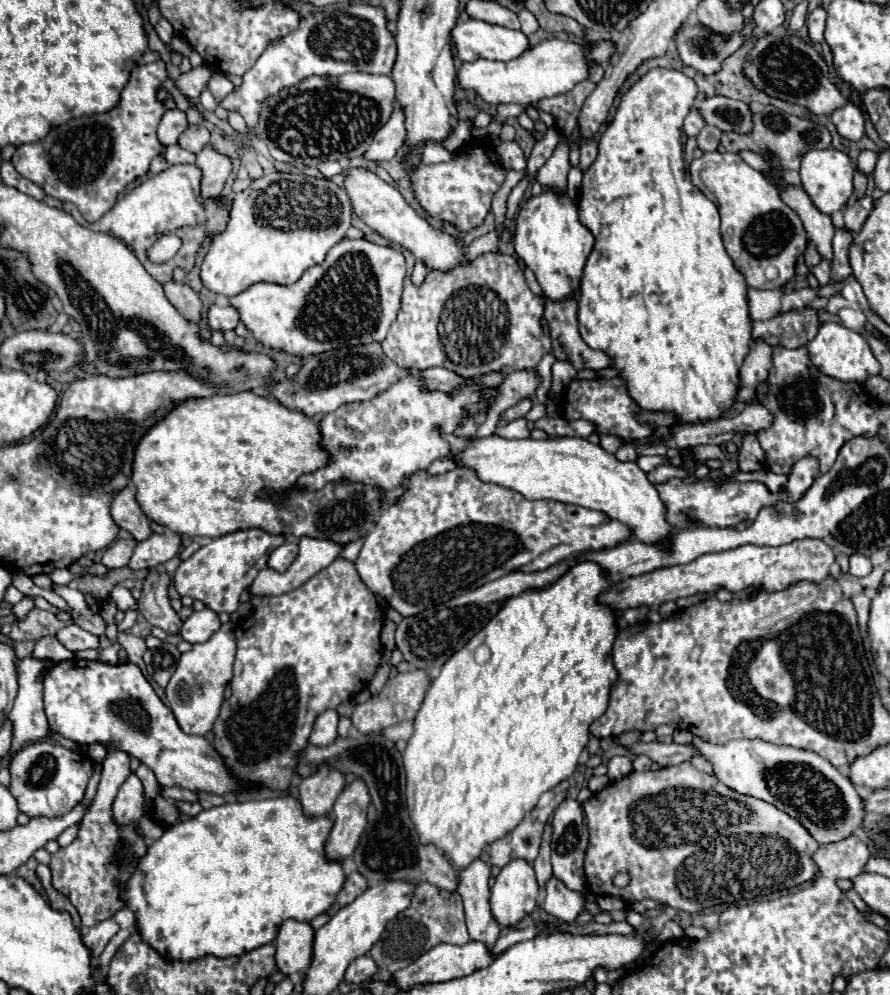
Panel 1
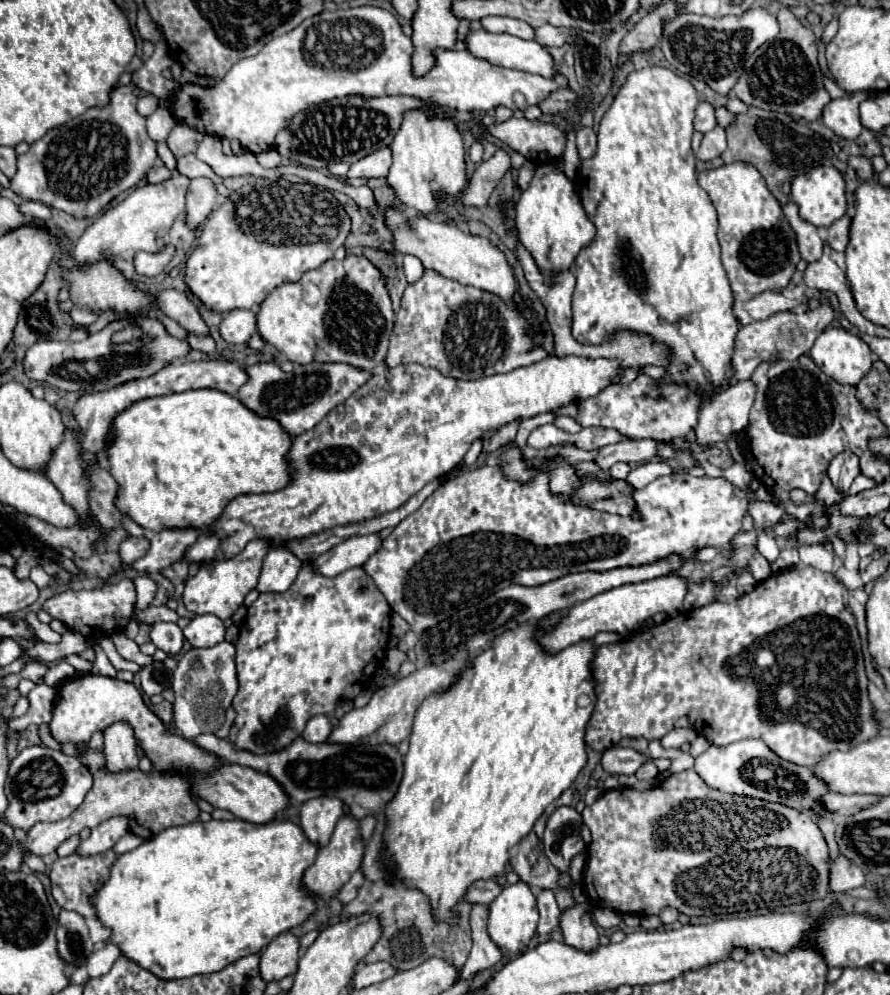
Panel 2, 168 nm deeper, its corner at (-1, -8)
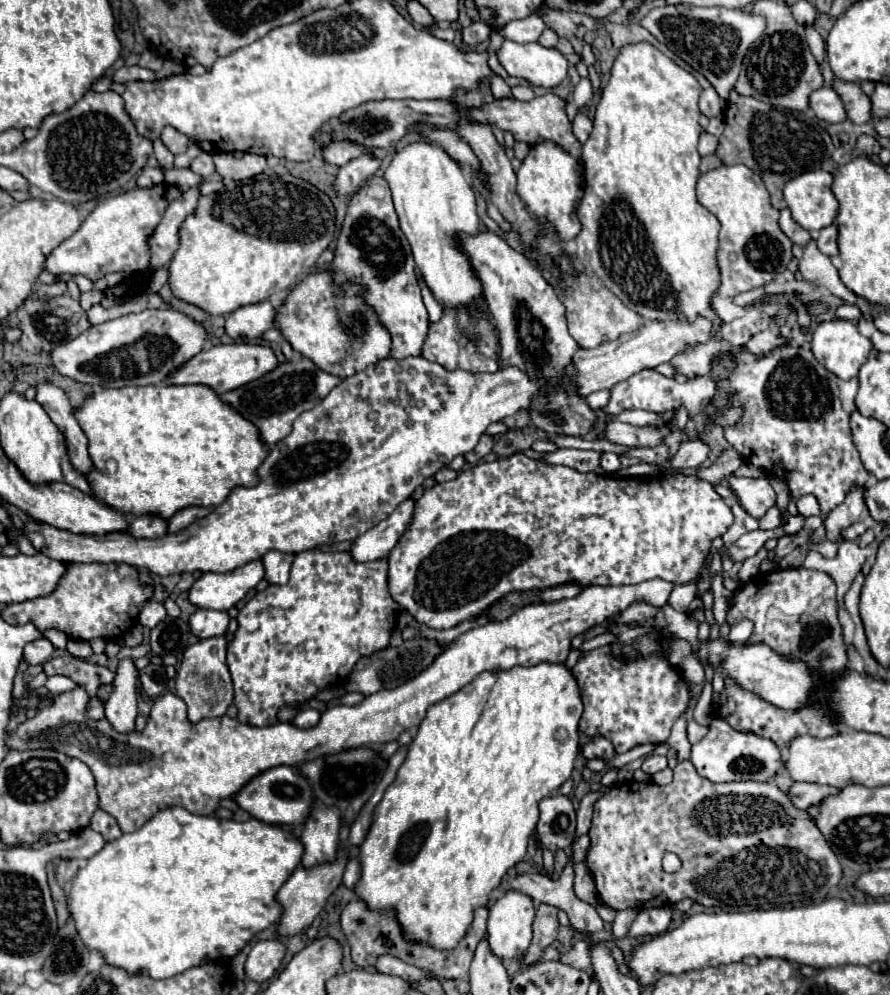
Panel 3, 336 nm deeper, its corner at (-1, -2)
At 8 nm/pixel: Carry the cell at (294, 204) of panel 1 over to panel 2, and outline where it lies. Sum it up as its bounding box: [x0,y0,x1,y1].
[185,177,351,313]

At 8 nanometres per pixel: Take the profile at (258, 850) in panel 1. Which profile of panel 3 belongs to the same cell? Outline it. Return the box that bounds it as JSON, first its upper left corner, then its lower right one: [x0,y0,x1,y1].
[67,807,303,979]

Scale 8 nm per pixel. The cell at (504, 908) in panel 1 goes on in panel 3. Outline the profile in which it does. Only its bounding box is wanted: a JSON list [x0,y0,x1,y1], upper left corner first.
[487,891,535,959]

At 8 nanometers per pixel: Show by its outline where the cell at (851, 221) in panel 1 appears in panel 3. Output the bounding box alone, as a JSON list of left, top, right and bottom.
[817,225,839,257]

